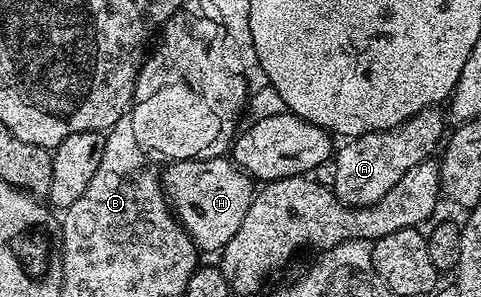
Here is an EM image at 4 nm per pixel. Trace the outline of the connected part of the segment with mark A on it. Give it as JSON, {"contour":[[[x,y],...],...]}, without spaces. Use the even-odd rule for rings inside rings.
{"contour":[[[429,108],[389,130],[347,139],[343,143],[344,147],[341,150],[339,147],[334,154],[336,171],[332,174],[330,186],[336,192],[336,199],[354,207],[372,206],[382,200],[382,196],[386,196],[386,192],[390,192],[390,188],[394,188],[394,184],[398,184],[398,180],[402,180],[410,168],[422,164],[437,153],[446,138],[446,114],[442,111],[440,108]]]}

